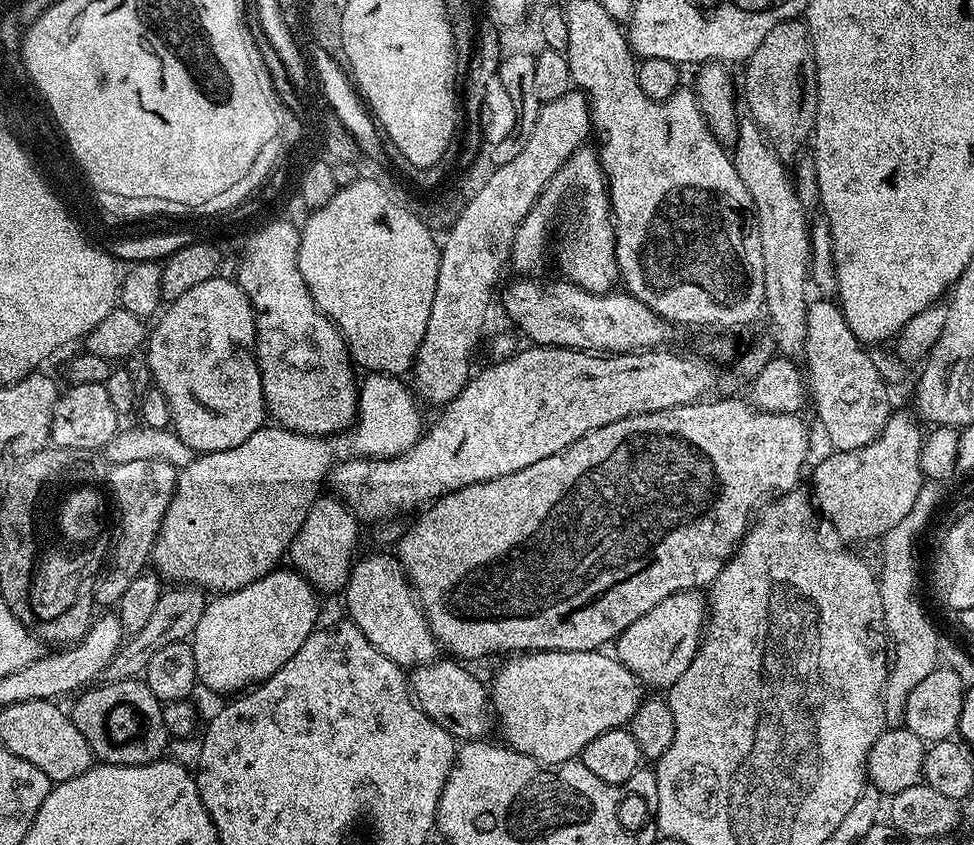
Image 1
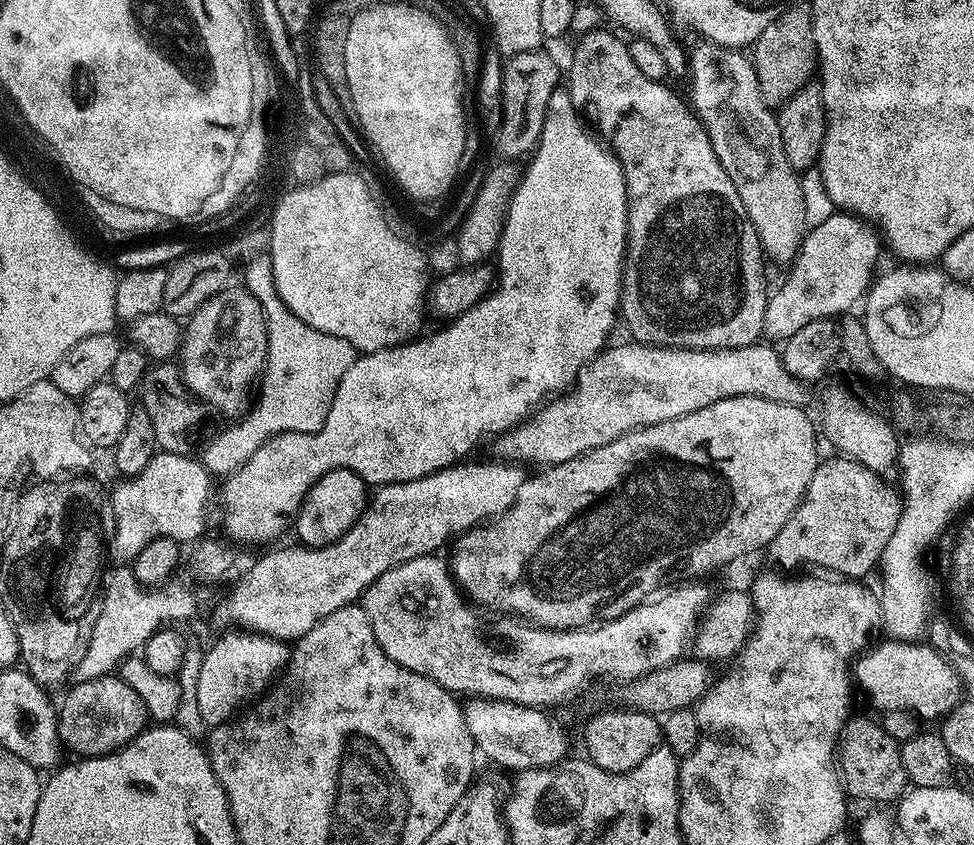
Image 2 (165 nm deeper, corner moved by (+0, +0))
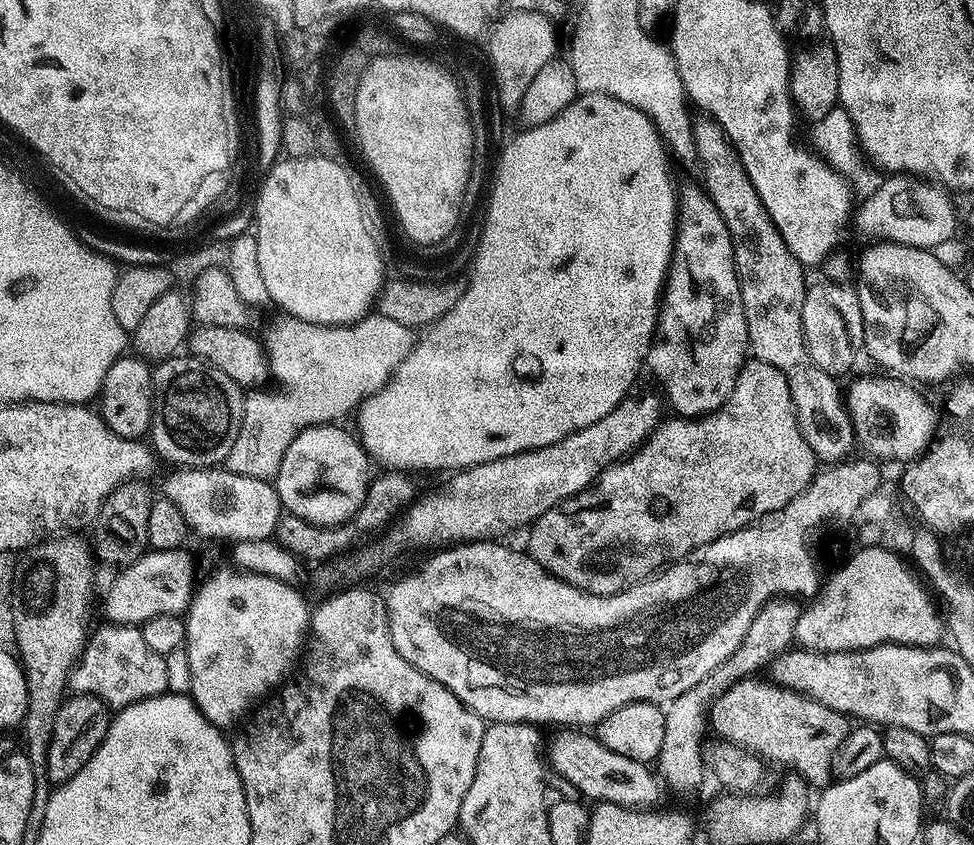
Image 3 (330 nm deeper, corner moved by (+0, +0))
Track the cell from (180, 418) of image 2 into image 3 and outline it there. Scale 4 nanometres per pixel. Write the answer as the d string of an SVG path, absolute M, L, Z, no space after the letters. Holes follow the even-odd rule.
M177 354L169 360L161 360L152 368L152 427L150 444L155 455L169 460L172 466L186 468L211 468L225 463L234 446L234 438L238 438L238 430L242 430L242 414L244 413L245 389L230 378L230 374L222 374L214 366L196 359L191 354Z

